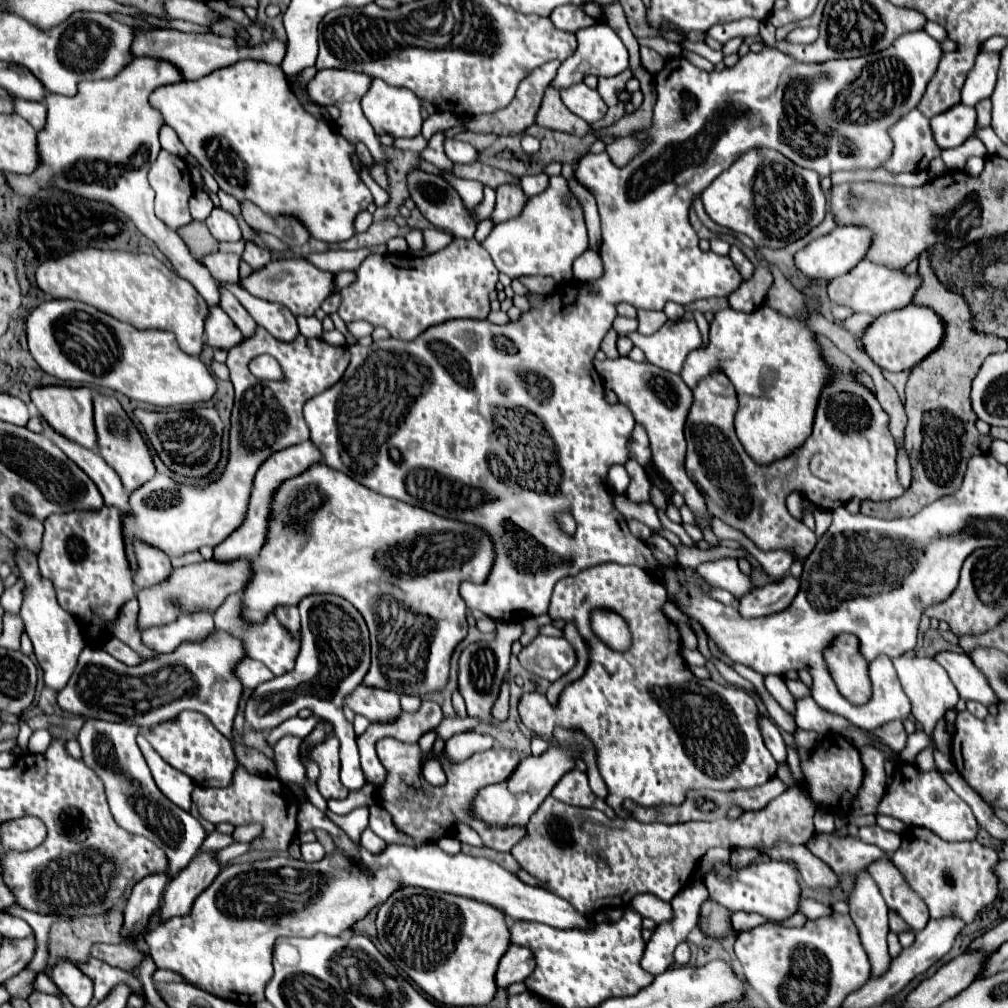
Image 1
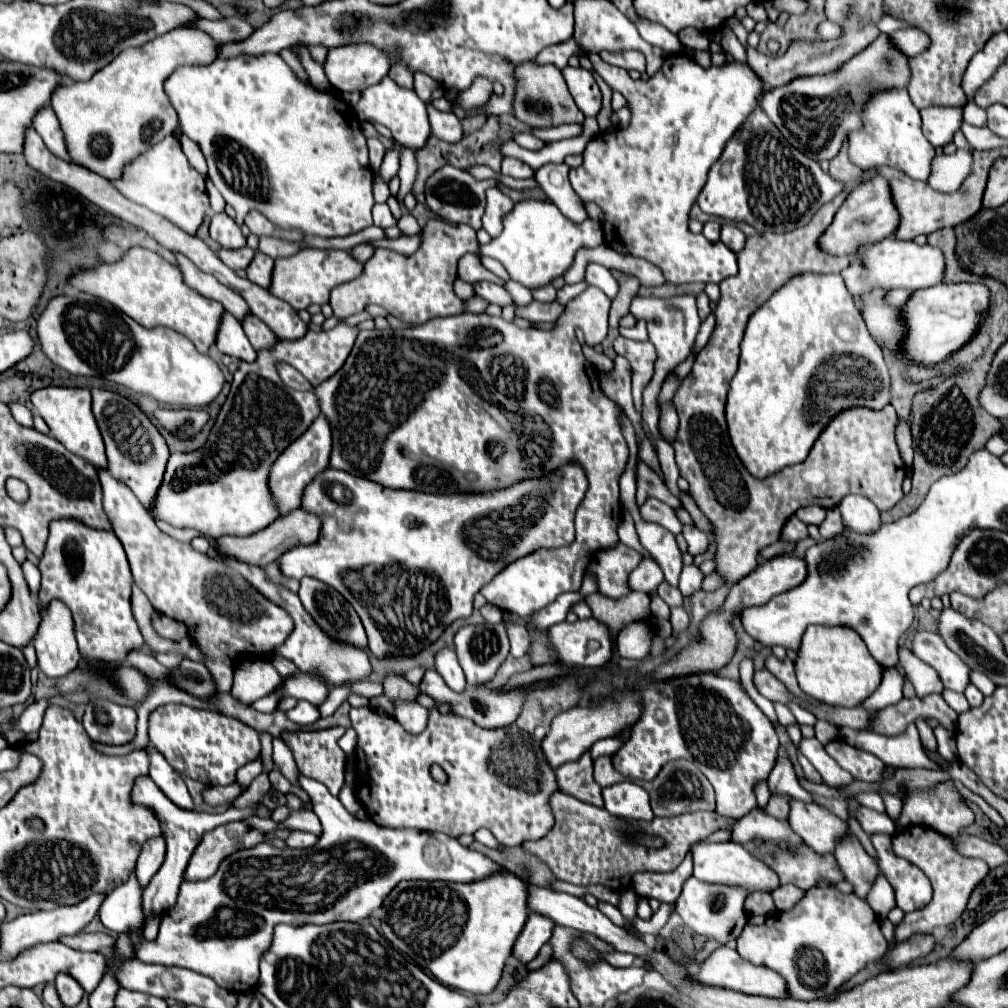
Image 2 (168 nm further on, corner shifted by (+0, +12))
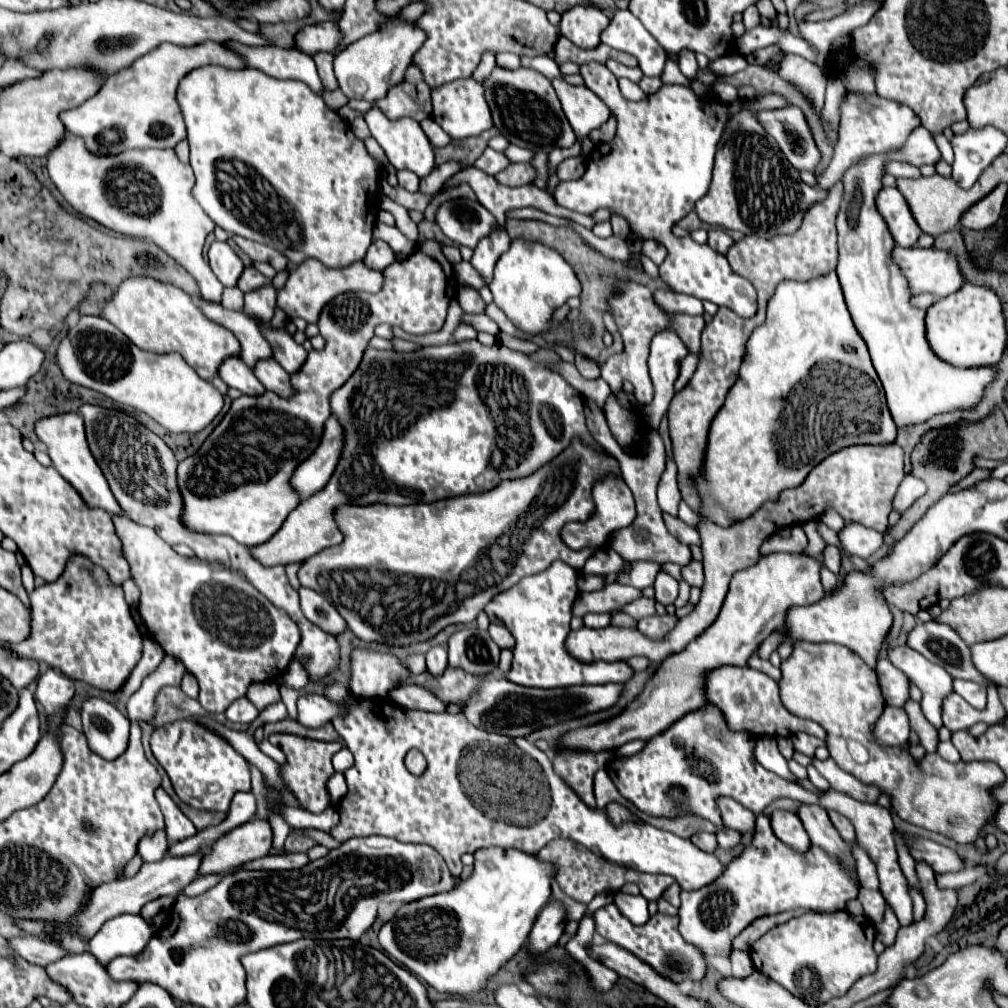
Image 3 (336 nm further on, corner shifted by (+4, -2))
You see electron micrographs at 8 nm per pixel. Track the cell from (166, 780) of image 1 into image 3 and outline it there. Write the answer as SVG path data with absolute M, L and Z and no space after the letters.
M163 788L155 790L155 798L165 816L165 832L169 842L179 842L197 834L193 822L177 808L177 804L169 798L169 794Z

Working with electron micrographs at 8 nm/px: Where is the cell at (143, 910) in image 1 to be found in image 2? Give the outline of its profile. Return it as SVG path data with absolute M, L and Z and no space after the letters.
M163 838L149 840L147 844L143 844L143 850L139 854L137 868L135 868L141 888L145 888L151 882L151 878L157 874L157 870L163 864L163 858L165 858L165 840Z

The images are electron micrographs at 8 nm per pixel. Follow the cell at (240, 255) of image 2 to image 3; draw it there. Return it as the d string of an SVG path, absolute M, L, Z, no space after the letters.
M253 266L245 268L243 276L239 278L239 290L243 292L253 292L253 290L259 290L263 286L267 286L271 280L267 276L263 276L261 272L257 272Z

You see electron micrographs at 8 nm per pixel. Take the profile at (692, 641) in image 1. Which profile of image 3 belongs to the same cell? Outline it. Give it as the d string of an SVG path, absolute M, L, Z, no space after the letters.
M661 570L657 574L657 580L655 580L653 588L655 588L655 600L659 600L661 604L667 606L667 604L673 604L675 602L679 584L677 584L677 580L673 576L669 576L665 570Z

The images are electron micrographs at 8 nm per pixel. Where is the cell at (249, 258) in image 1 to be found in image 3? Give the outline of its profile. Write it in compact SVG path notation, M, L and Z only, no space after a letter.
M265 286L263 290L245 294L245 308L243 312L249 318L255 318L259 322L269 322L275 312L275 290L273 286Z

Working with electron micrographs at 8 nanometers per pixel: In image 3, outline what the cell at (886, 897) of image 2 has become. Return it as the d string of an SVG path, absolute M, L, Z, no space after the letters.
M855 842L851 846L855 864L857 864L857 874L859 874L859 882L863 888L871 888L877 890L879 888L879 878L877 878L877 866L875 862L869 858L869 854Z

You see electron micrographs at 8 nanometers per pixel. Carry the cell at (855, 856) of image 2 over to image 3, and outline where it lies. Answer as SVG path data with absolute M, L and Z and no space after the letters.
M801 804L797 808L797 816L803 822L811 844L823 848L827 854L833 854L833 858L841 860L843 864L855 864L851 858L851 846L835 834L835 826L831 826L831 820L827 818L827 812L817 804Z

